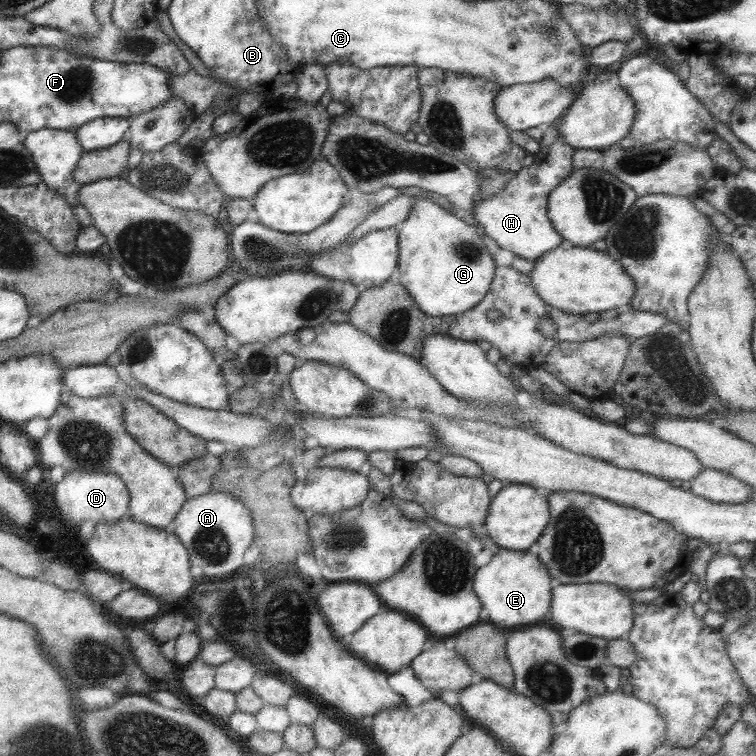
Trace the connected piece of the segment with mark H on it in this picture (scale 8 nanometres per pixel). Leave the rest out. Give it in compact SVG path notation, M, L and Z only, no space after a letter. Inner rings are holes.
M557 118L544 132L540 150L535 153L534 162L518 172L505 172L504 188L493 195L484 197L472 208L472 219L483 233L492 238L500 248L514 255L536 262L544 253L565 244L547 215L549 192L552 192L569 174L573 172L573 152L570 145L560 137L561 118Z

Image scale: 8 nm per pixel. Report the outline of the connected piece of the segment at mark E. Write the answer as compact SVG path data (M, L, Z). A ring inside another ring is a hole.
M501 549L486 565L477 568L475 576L473 591L484 610L488 610L488 622L492 625L503 631L522 629L538 625L548 616L554 580L538 556L528 551Z

